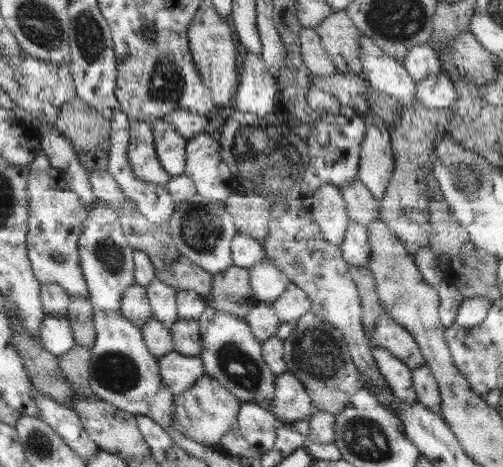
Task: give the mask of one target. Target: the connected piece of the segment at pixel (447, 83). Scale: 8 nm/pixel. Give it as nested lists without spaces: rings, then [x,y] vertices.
[[[440,72],[415,83],[416,100],[428,108],[448,108],[456,100],[456,91],[449,75]]]

